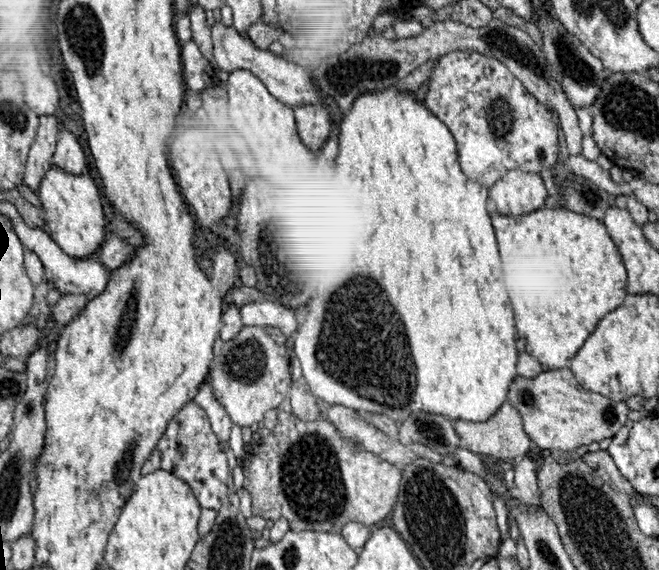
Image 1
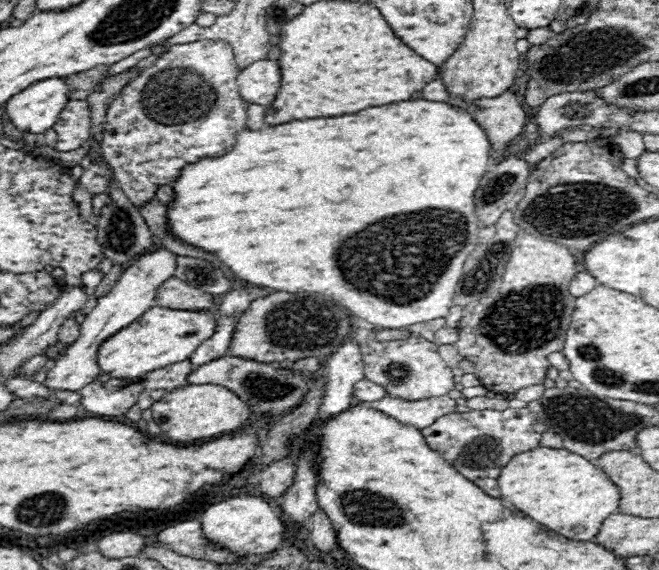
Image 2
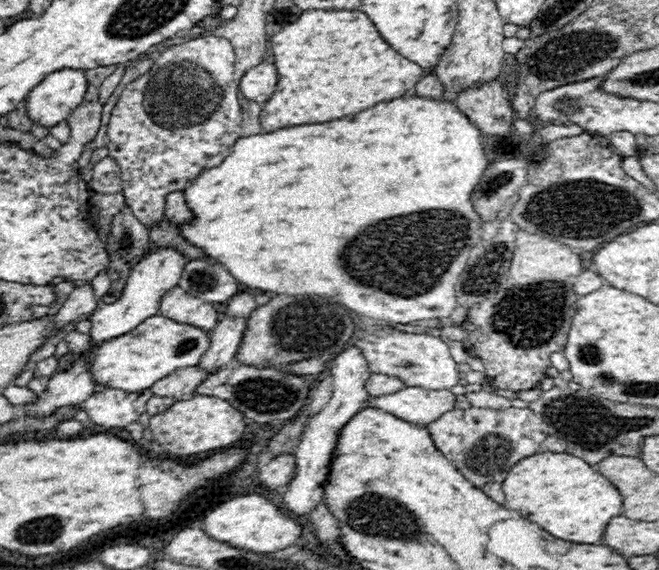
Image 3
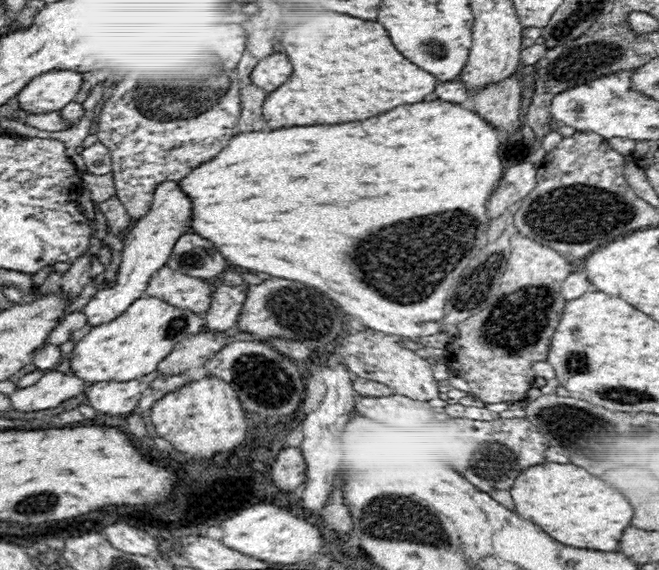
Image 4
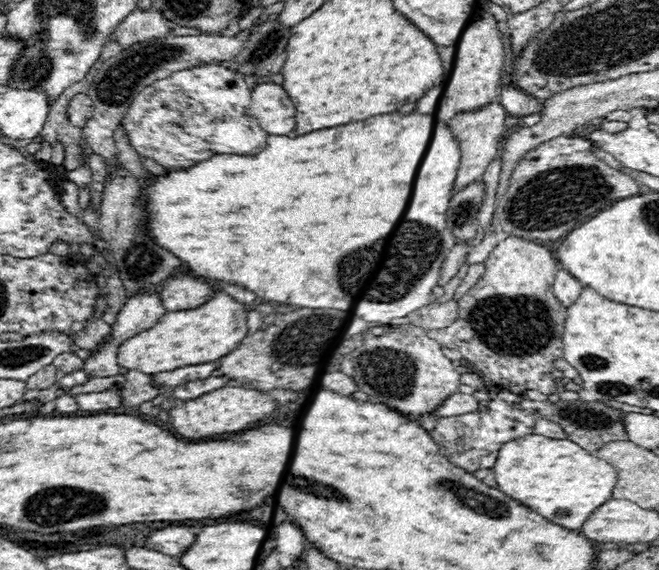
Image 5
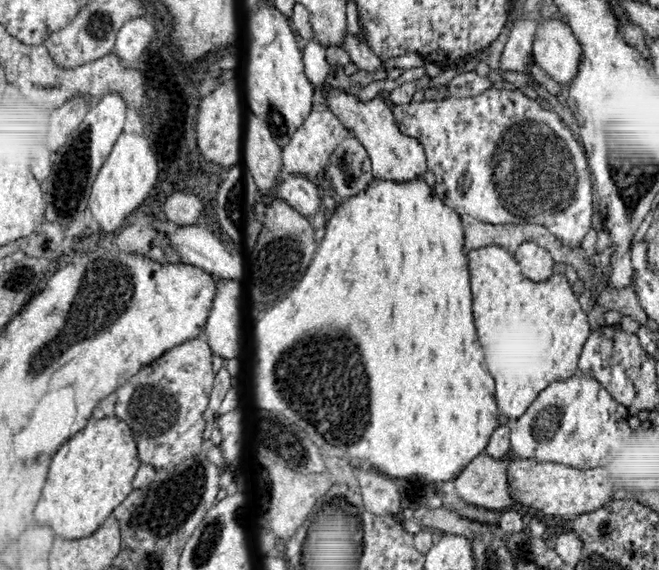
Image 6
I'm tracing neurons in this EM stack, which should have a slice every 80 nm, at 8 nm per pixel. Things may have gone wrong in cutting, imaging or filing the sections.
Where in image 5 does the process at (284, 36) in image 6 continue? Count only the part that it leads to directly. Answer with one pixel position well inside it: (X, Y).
(212, 333)

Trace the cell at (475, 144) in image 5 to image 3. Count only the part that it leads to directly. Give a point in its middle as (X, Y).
(487, 103)

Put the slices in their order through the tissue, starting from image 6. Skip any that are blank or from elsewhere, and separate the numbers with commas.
6, 4, 3, 2, 1, 5

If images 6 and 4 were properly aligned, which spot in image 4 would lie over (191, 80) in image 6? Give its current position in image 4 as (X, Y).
(161, 477)

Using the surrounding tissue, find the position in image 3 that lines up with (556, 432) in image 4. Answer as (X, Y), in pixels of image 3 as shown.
(558, 424)

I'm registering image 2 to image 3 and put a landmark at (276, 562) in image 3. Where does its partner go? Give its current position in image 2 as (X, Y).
(276, 561)

